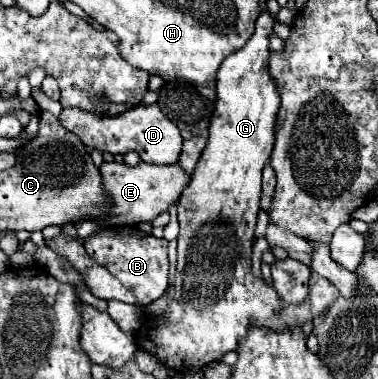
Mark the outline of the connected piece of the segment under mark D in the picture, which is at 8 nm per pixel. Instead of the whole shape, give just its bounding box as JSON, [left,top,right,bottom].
[58,104,182,164]

